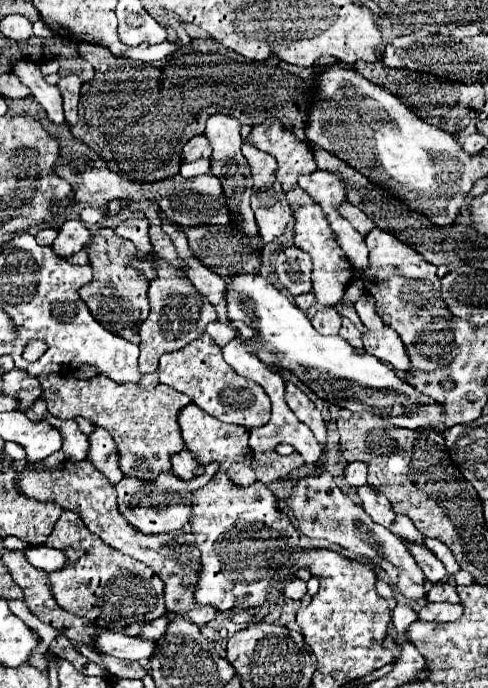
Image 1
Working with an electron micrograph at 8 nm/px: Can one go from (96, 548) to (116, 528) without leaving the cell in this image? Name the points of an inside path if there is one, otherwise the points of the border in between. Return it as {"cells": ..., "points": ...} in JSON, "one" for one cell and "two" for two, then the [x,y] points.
{"cells":"two","points":[[84,522],[92,533],[98,535],[110,547],[114,547],[115,550],[121,551],[124,555],[129,555]]}

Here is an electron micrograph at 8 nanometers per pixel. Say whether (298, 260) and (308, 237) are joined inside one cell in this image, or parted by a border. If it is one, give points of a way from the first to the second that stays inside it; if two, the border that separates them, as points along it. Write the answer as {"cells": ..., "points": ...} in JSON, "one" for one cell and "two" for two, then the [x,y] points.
{"cells":"two","points":[[291,242],[298,246],[299,250],[304,250],[307,254],[310,254],[311,262],[313,263],[311,292]]}

